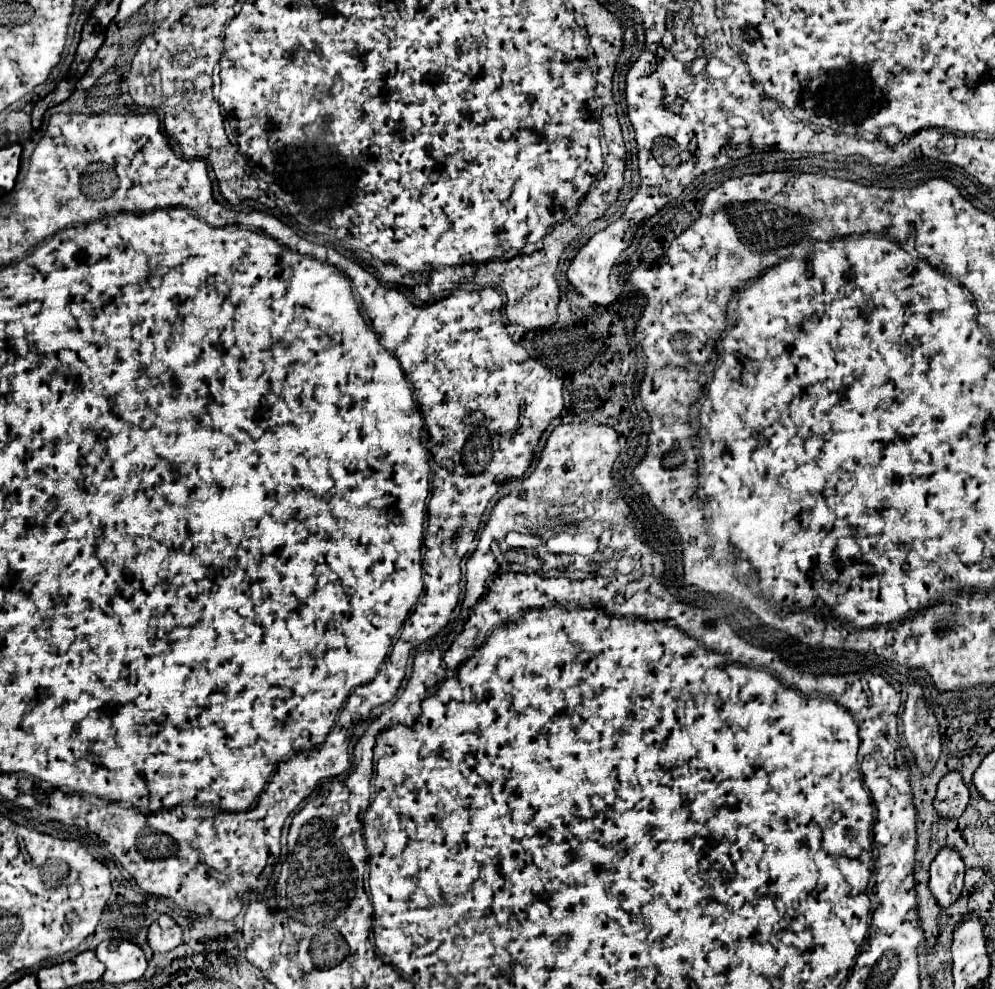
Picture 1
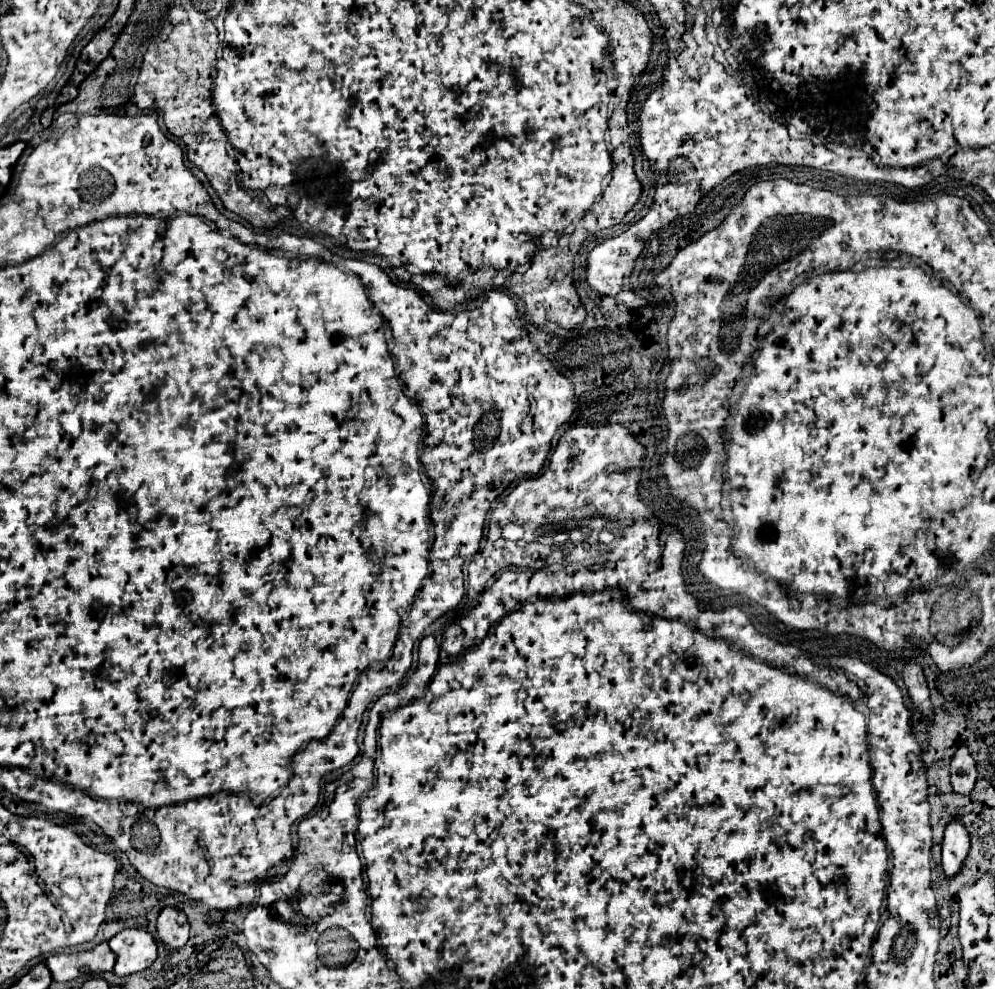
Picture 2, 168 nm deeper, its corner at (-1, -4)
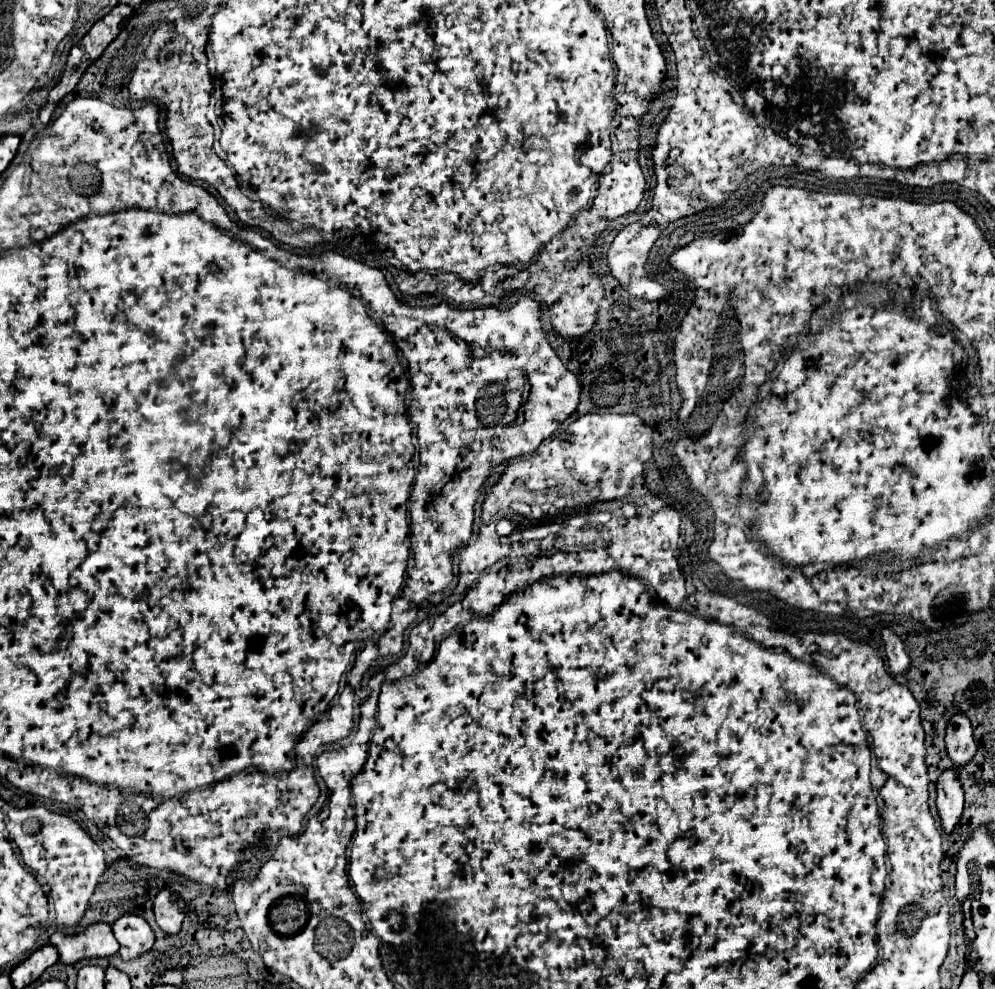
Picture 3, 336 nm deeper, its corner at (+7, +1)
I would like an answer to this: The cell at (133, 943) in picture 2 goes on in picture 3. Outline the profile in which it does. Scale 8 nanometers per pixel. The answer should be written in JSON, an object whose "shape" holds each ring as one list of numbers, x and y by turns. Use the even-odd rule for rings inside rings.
{"shape":[[125,914,113,924,115,940,119,942,119,956,123,960,133,960,153,948,155,934,145,918,135,914]]}

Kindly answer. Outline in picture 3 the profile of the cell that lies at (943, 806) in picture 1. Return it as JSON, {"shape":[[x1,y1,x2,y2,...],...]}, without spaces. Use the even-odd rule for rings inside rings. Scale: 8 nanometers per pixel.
{"shape":[[955,714,947,726,947,734,945,734,945,746,947,746,947,754,953,760,953,764,957,768,967,766,973,756,975,756,975,740,973,740,973,730,971,724,965,716]]}

